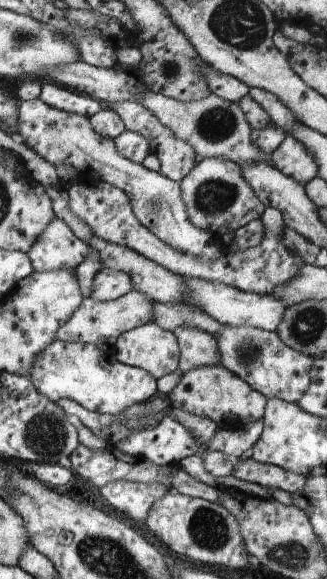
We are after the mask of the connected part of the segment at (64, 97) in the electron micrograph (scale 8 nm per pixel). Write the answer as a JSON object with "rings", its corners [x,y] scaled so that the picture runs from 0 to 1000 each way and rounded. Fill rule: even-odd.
{"rings":[[[128,142],[122,171],[199,193],[245,197],[278,204],[297,197],[315,183],[303,173],[284,173],[281,166],[245,161],[226,154],[199,152],[193,147]]]}

